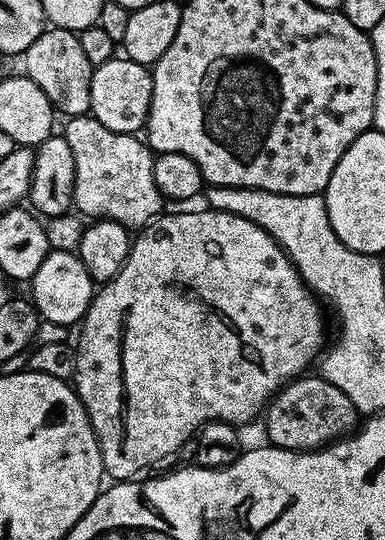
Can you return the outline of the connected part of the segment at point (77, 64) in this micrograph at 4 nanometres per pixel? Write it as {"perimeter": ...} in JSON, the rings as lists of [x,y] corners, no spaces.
{"perimeter":[[[47,26],[46,31],[40,33],[40,37],[36,37],[36,41],[32,41],[32,45],[28,45],[28,49],[24,52],[25,59],[24,73],[29,79],[36,81],[36,85],[40,85],[40,89],[44,89],[44,97],[48,97],[48,101],[54,106],[55,112],[59,116],[73,117],[89,112],[90,86],[92,85],[94,68],[90,66],[88,57],[84,53],[83,47],[80,46],[80,41],[75,32],[63,27]]]}

